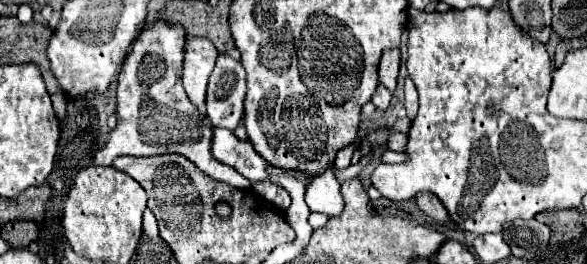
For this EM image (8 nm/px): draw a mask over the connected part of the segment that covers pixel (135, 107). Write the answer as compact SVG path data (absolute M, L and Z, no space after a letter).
M155 23L145 29L131 45L119 73L117 85L117 127L107 145L95 152L95 165L111 165L121 155L151 157L161 153L181 153L189 157L209 177L231 187L249 189L251 183L239 171L217 163L209 151L211 127L193 103L189 103L181 85L181 59L185 51L185 33L179 25Z

